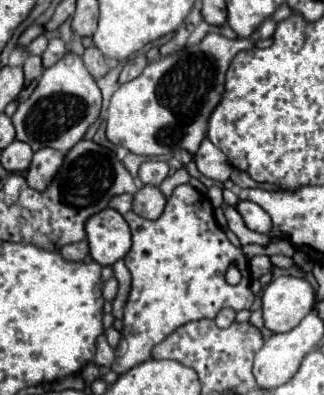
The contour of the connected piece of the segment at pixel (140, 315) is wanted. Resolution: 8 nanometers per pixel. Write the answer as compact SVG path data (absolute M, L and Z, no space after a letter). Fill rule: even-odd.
M182 184L174 190L160 218L148 220L134 212L128 212L124 218L132 230L132 248L124 256L132 274L132 290L122 318L122 340L116 346L116 360L112 364L116 374L124 374L136 364L146 362L152 348L178 326L202 318L212 320L218 310L226 306L238 312L250 308L254 302L248 258L242 248L230 244L216 224L208 196L200 194L190 184ZM232 264L242 274L242 280L236 286L230 286L224 276Z

